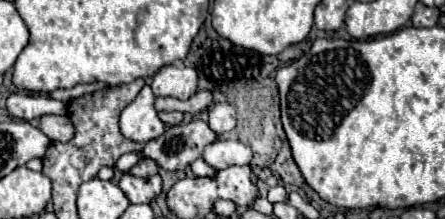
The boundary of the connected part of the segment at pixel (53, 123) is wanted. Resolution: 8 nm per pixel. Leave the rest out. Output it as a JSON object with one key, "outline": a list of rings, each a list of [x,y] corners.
{"outline":[[[44,115],[40,117],[40,131],[50,139],[50,141],[60,141],[66,143],[74,137],[74,125],[66,115]]]}

